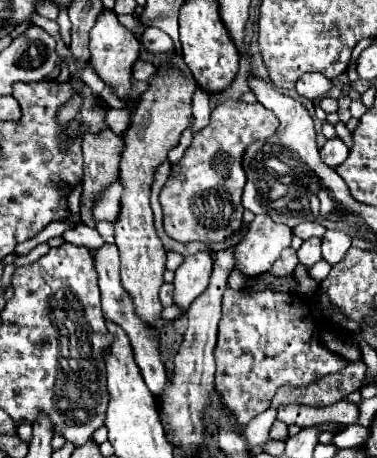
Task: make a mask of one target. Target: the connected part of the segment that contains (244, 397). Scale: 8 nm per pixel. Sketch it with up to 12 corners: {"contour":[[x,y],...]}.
{"contour":[[224,293],[216,389],[246,425],[348,359],[318,297]]}

